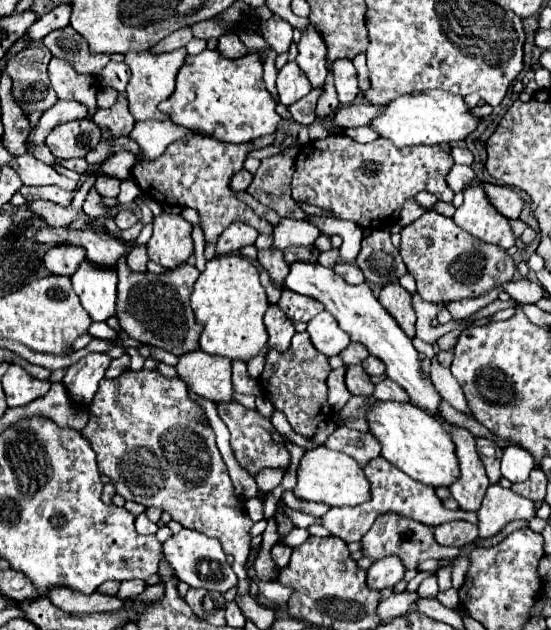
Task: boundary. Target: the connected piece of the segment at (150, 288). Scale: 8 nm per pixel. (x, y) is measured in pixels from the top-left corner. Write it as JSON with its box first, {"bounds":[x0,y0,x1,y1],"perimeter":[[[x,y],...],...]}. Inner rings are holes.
{"bounds":[117,260,201,356],"perimeter":[[[121,260],[117,264],[119,286],[117,286],[117,320],[121,330],[125,330],[133,340],[143,344],[159,346],[175,356],[199,348],[199,332],[201,326],[195,322],[189,296],[195,280],[199,278],[199,270],[193,264],[179,264],[173,270],[165,270],[163,274],[151,272],[131,272]]]}

